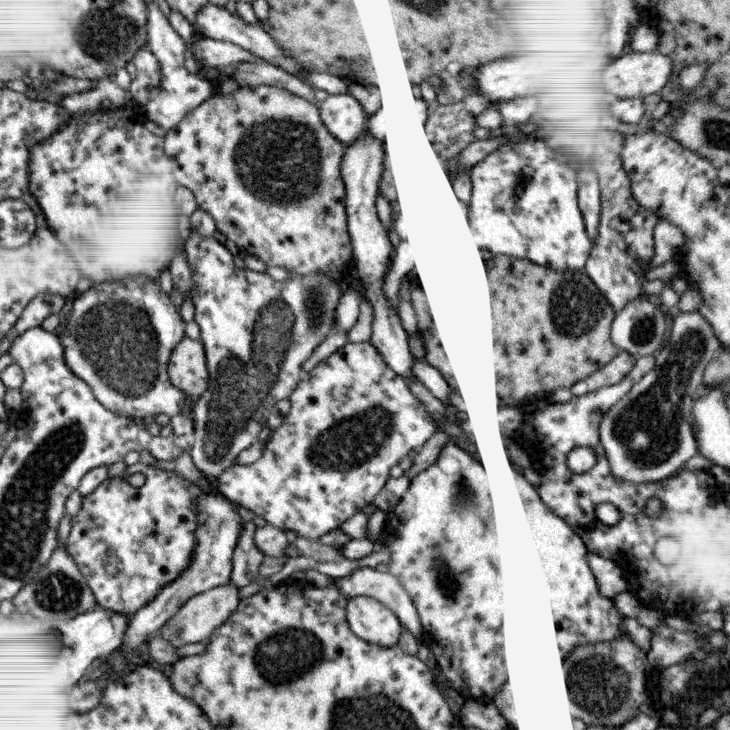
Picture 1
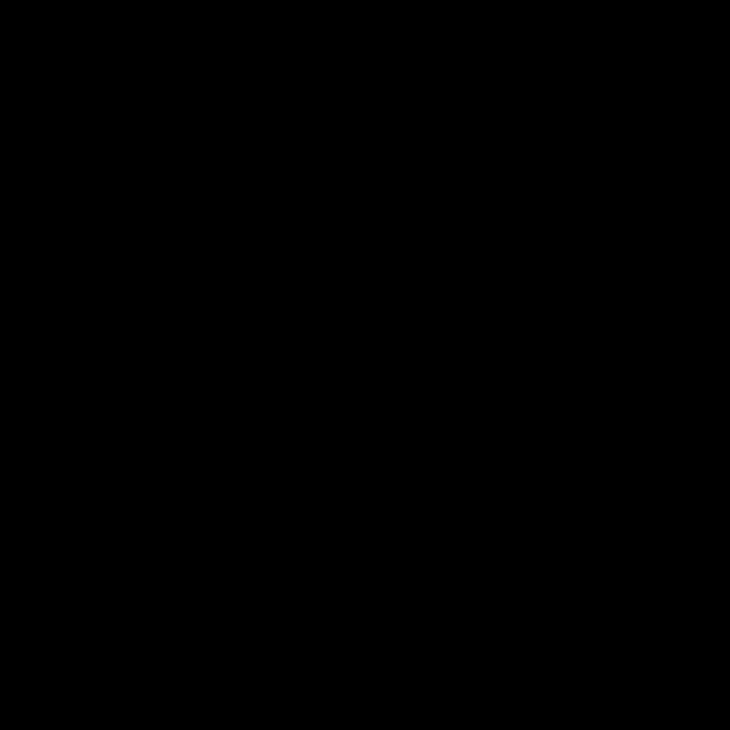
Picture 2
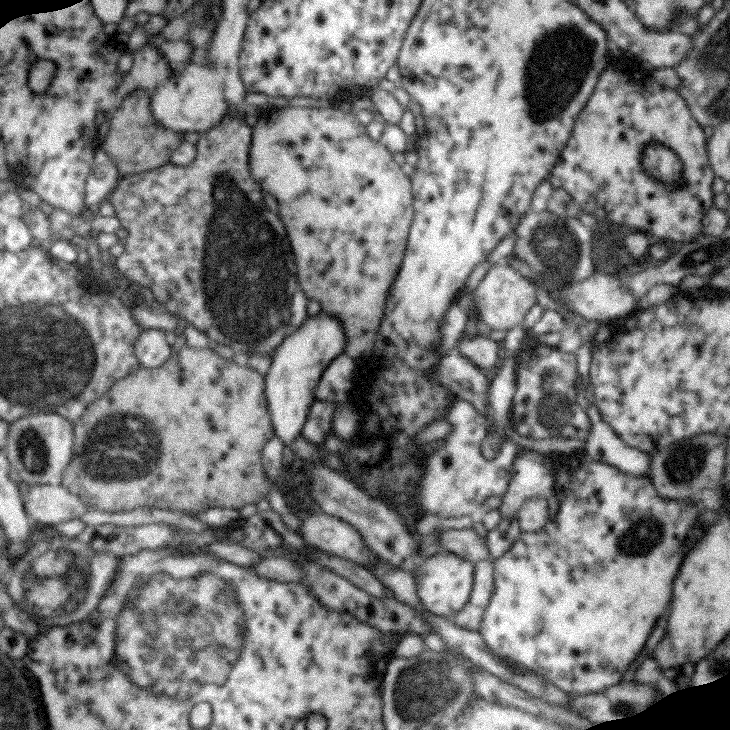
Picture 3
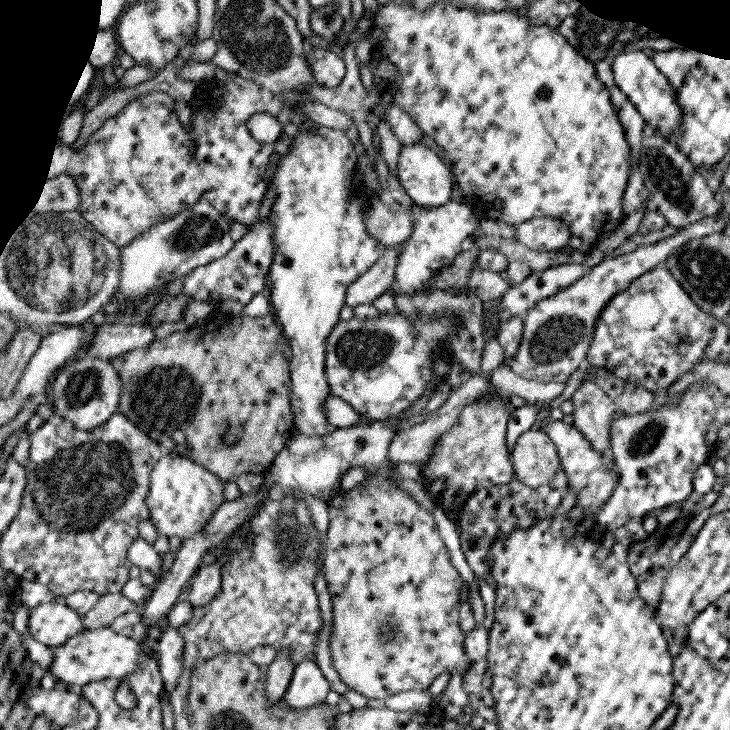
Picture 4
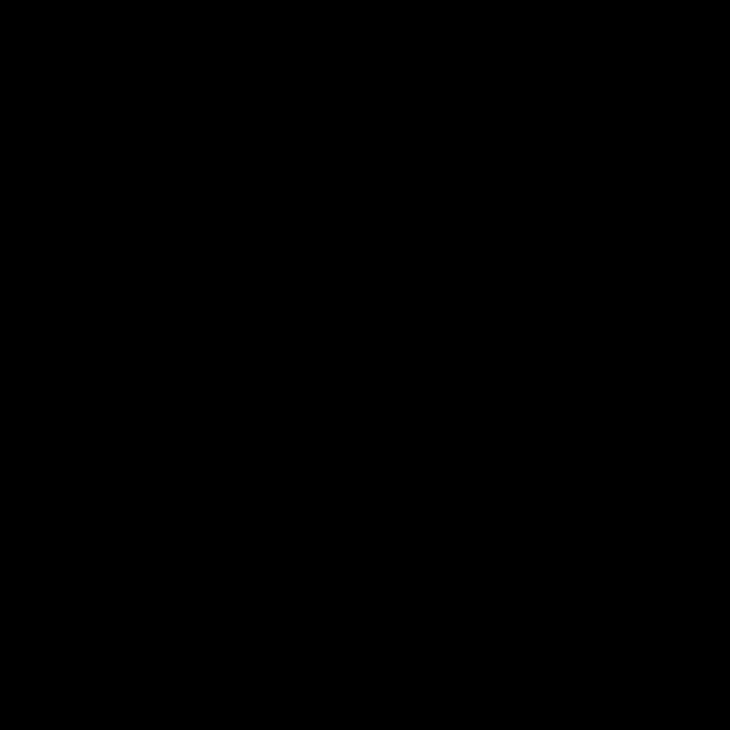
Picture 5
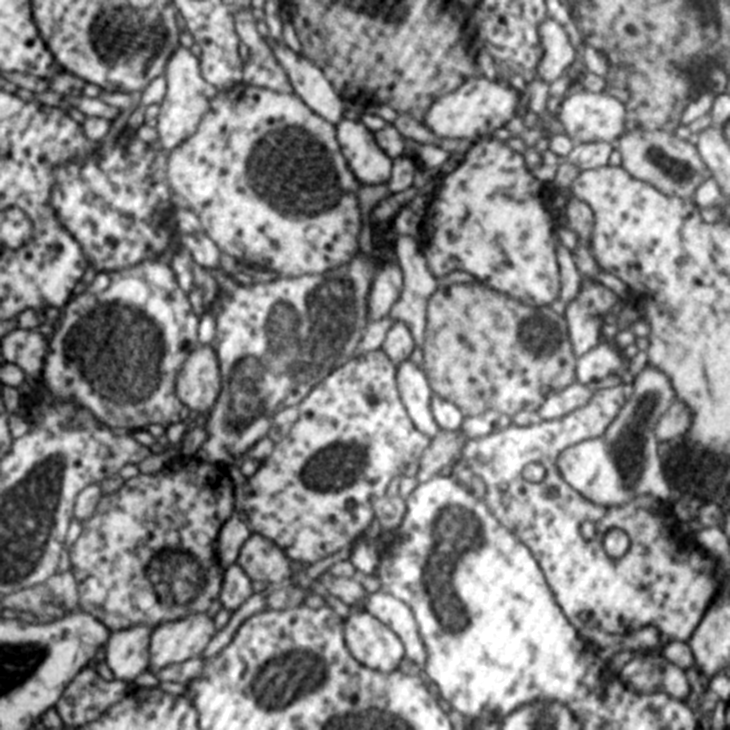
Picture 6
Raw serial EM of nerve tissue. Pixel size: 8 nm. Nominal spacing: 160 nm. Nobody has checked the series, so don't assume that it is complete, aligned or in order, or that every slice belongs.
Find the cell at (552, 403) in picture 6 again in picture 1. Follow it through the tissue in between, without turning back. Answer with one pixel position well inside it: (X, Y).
(612, 373)

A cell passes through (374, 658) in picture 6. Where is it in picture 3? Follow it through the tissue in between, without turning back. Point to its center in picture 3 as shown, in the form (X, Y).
(443, 582)

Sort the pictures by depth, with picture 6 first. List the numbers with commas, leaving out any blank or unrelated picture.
6, 1, 4, 3

